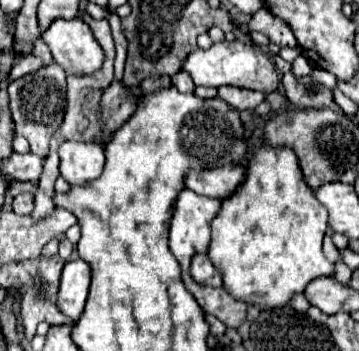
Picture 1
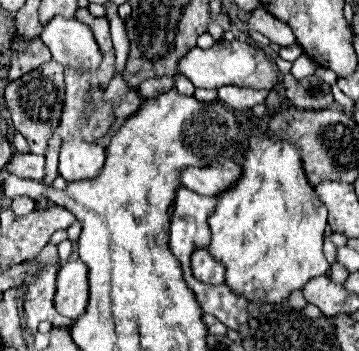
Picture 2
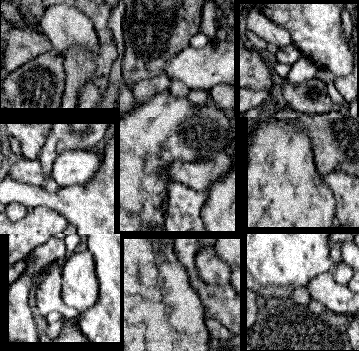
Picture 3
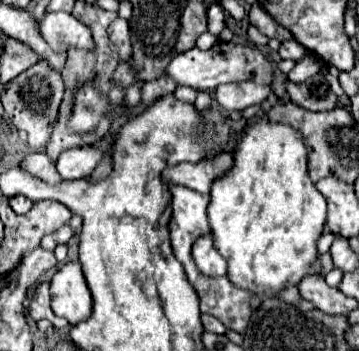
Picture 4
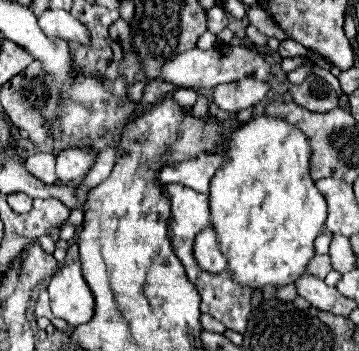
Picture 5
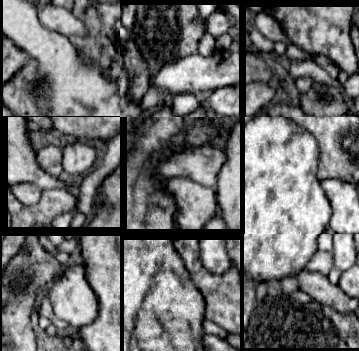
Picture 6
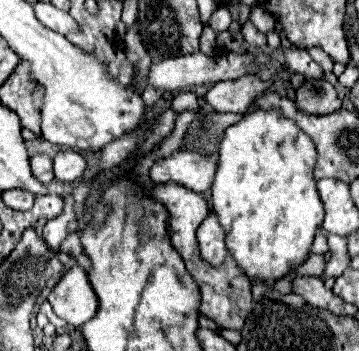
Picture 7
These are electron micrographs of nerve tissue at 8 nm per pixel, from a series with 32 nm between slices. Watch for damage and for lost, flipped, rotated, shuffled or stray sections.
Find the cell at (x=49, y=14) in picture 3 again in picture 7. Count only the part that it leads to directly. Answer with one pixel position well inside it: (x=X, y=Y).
(x=56, y=20)

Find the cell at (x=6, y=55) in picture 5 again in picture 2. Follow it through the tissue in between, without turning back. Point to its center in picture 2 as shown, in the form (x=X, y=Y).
(x=26, y=56)

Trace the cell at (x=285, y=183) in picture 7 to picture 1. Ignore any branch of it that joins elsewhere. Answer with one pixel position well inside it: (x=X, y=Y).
(x=267, y=242)

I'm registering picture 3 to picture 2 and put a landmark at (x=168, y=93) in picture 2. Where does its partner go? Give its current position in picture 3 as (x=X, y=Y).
(x=162, y=93)

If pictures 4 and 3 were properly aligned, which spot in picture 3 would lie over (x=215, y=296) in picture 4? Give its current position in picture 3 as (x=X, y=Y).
(x=219, y=301)

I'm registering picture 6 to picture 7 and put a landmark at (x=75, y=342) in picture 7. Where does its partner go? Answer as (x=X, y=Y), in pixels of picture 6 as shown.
(x=77, y=343)

